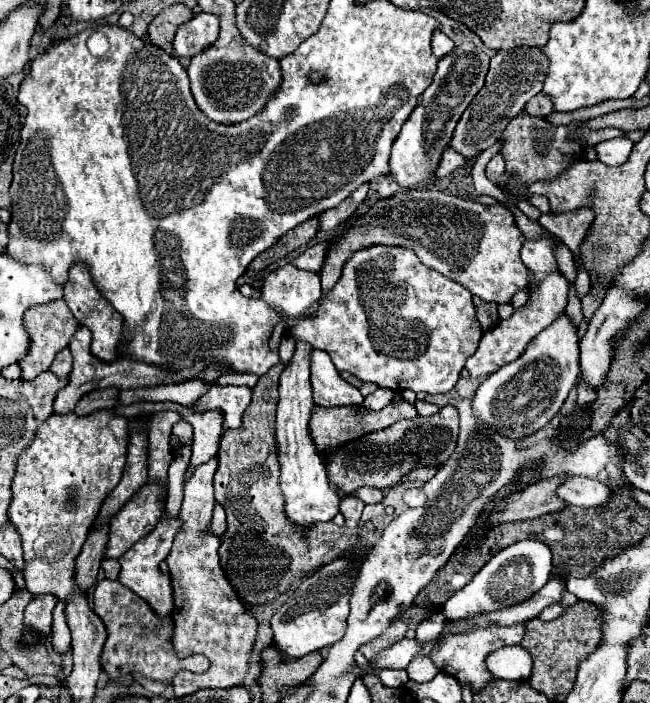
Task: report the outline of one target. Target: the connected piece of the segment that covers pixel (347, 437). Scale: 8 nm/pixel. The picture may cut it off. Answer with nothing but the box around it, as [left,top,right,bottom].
[310,400,416,454]

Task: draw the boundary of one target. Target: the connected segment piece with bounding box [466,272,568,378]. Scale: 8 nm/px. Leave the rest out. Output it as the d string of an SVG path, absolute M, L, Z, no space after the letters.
M530 272L530 288L532 288L532 298L522 308L518 308L508 320L500 320L496 328L484 332L478 350L466 360L466 368L472 378L488 376L496 372L500 366L516 360L526 350L528 342L534 336L538 336L544 328L548 328L560 316L560 312L564 312L568 298L568 280L560 272L558 274L554 272L550 278L544 278L540 286L534 286L534 274Z

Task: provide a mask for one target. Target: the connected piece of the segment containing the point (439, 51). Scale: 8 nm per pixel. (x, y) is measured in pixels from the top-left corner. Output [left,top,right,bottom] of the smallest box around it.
[432,32,454,58]

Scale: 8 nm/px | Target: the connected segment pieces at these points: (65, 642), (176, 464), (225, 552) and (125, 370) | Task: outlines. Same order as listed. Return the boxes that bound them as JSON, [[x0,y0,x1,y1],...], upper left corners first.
[[52,604,70,654],[166,442,192,518],[214,364,370,608],[54,326,210,414]]

